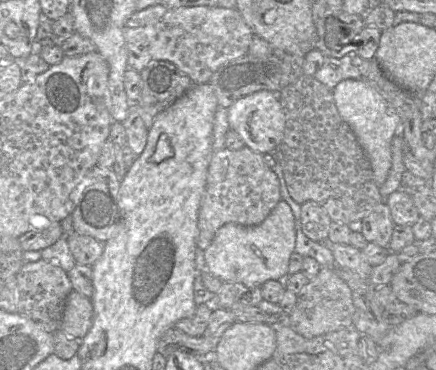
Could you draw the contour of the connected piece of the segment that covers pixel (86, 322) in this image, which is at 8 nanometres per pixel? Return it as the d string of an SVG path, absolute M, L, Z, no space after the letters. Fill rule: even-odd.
M72 290L67 296L59 329L70 338L82 339L92 326L91 298Z

